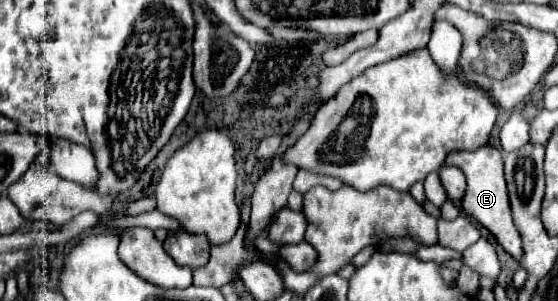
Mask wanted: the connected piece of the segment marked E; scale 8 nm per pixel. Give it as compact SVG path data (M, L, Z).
M483 144L483 148L477 148L475 152L451 152L445 160L447 166L457 166L463 170L467 178L467 188L465 196L461 200L461 206L465 214L473 216L479 224L483 224L487 230L491 230L497 238L497 242L513 256L521 258L521 236L513 224L511 210L509 210L509 196L507 196L507 186L503 178L503 158L501 150L497 150L491 144Z

